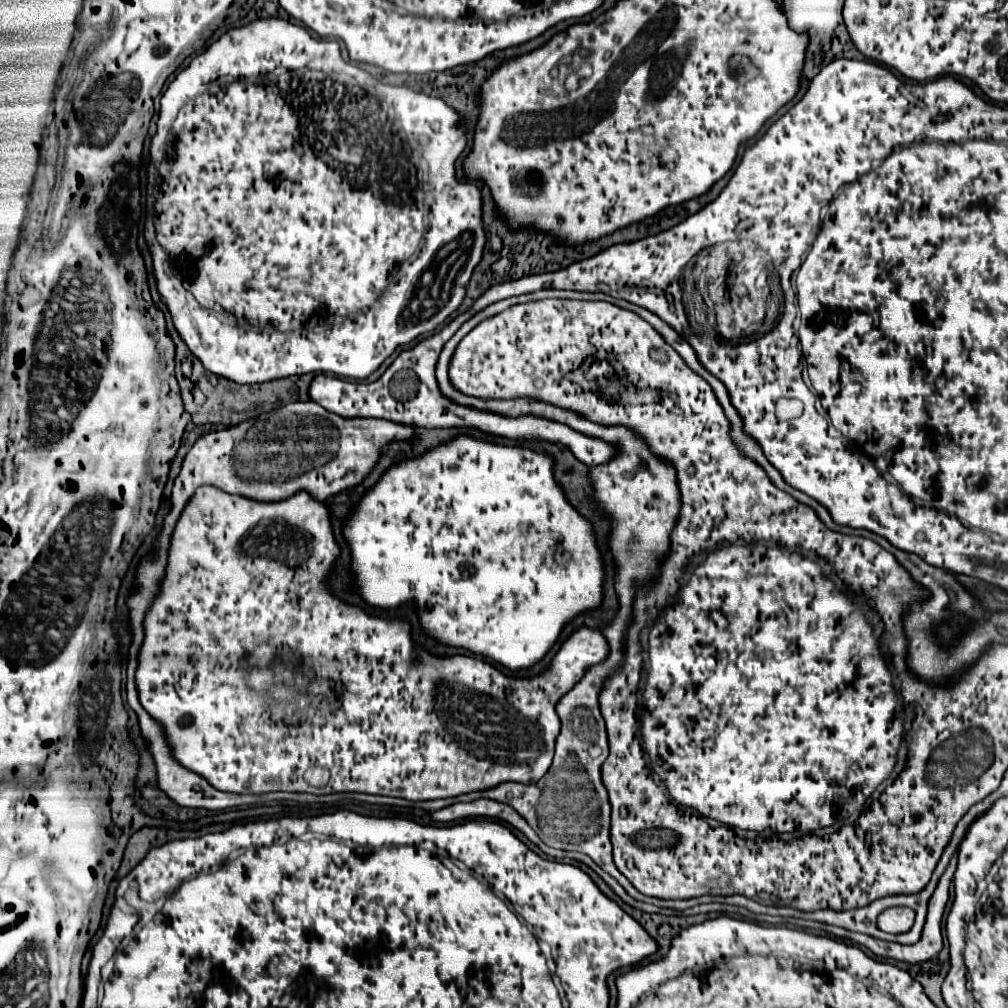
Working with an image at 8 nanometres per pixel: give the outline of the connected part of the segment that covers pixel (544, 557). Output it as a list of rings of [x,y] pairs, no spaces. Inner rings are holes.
[[[457,437],[449,443],[443,443],[417,459],[409,459],[401,465],[391,467],[371,491],[363,495],[359,505],[355,507],[353,515],[343,527],[343,535],[351,545],[351,569],[357,579],[359,595],[375,607],[401,607],[409,601],[417,603],[419,607],[419,621],[423,629],[433,635],[435,639],[467,647],[477,657],[489,659],[493,663],[501,663],[507,669],[527,669],[535,661],[539,661],[551,645],[557,641],[563,625],[577,617],[587,609],[599,607],[603,593],[601,583],[604,579],[604,565],[601,553],[596,544],[596,534],[593,525],[585,517],[581,517],[576,509],[565,501],[561,487],[553,479],[553,459],[545,453],[535,453],[527,447],[505,447],[505,445],[489,445],[481,439],[473,437]],[[429,607],[431,611],[423,611]]]

